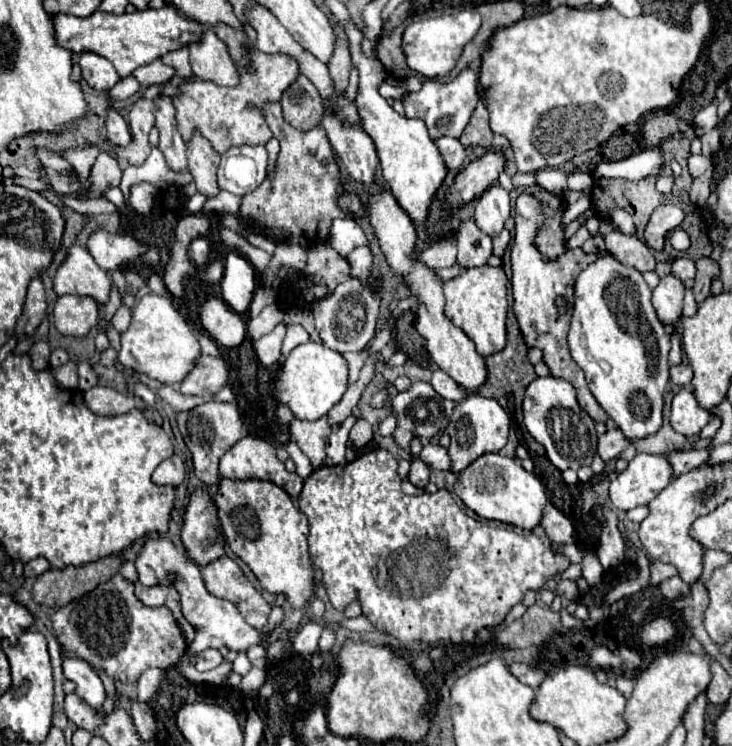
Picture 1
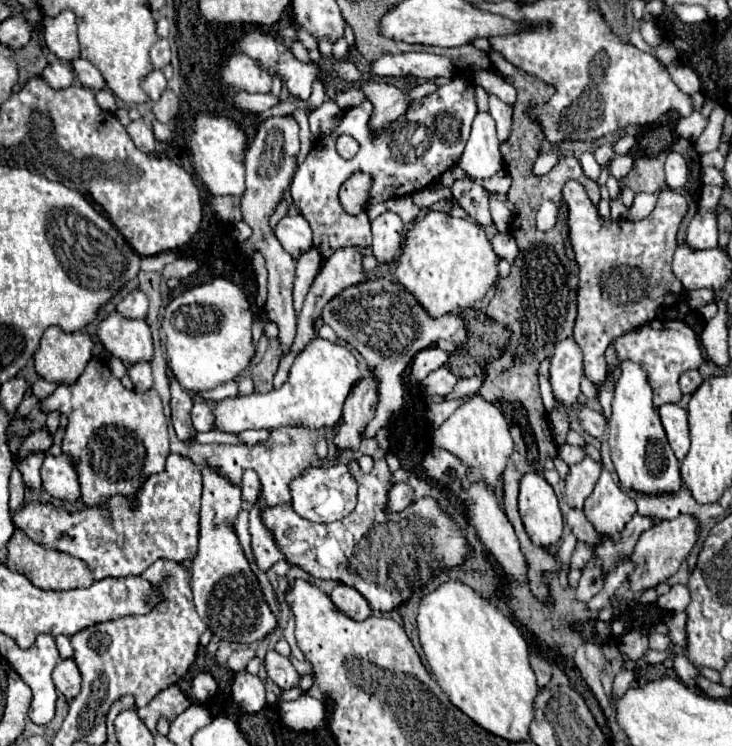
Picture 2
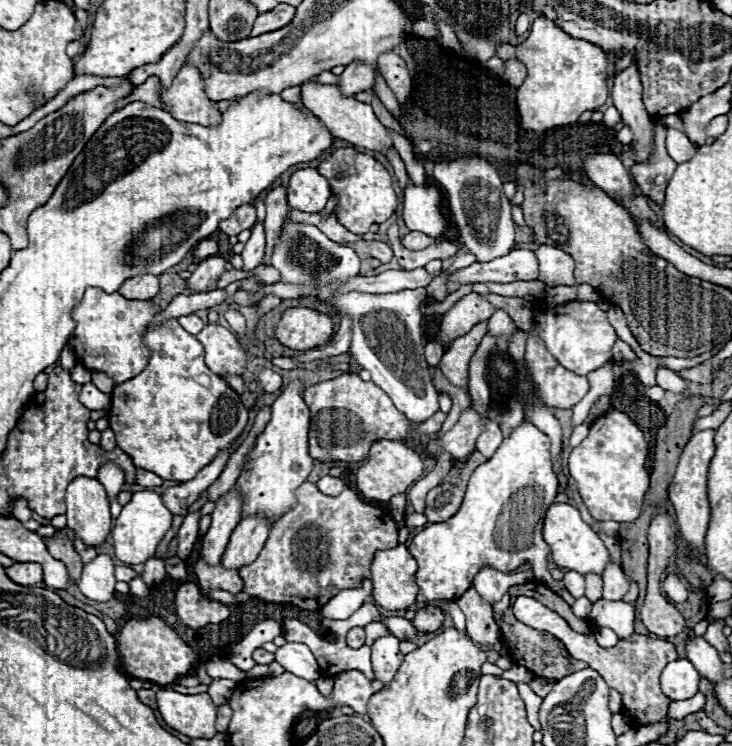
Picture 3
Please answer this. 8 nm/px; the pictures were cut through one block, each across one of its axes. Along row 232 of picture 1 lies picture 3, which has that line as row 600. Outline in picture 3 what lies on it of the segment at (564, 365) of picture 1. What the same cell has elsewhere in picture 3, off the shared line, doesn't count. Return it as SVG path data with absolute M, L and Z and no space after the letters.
M518 596L512 606L512 612L526 626L544 630L544 632L552 634L554 638L558 638L566 646L566 650L570 652L572 658L588 662L588 666L592 670L596 670L608 682L610 688L618 690L622 694L622 704L630 718L632 728L658 724L668 718L672 700L668 700L660 690L660 672L662 672L664 664L668 664L668 660L678 660L674 644L670 644L664 638L650 638L650 636L634 632L626 640L620 640L614 648L602 648L602 646L598 646L592 630L590 630L590 634L574 632L564 618L560 618L556 612L552 612L550 608L546 608L544 604L540 604L534 598L528 598L528 596Z

